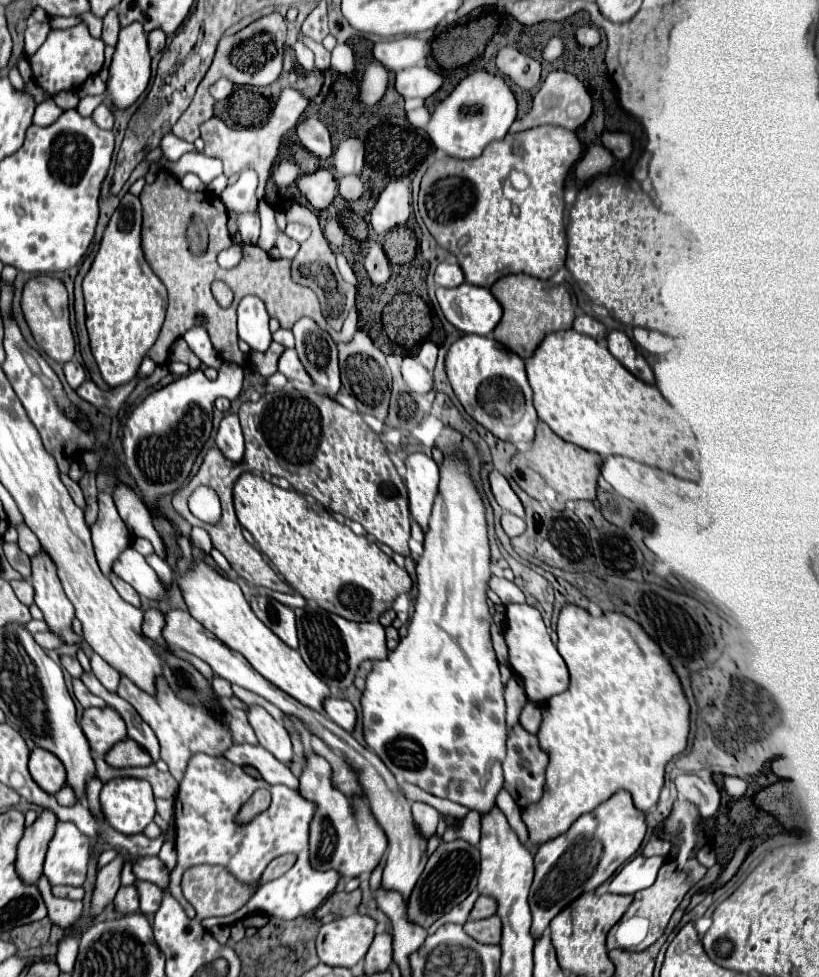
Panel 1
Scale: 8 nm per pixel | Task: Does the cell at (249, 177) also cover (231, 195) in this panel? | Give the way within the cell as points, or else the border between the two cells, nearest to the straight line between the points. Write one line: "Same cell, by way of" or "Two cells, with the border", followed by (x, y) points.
Same cell, by way of (239, 186)

